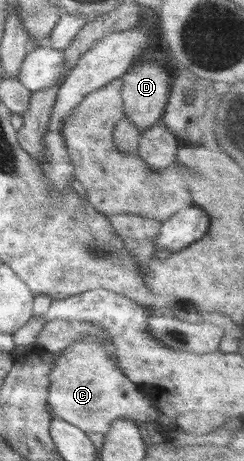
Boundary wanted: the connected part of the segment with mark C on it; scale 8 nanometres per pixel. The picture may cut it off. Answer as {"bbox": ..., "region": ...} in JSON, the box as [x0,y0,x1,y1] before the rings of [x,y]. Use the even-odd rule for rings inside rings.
{"bbox":[48,334,158,435],"region":[[[92,334],[75,340],[62,352],[55,353],[55,364],[50,371],[48,404],[57,418],[65,420],[85,432],[99,432],[103,435],[109,431],[111,422],[116,419],[130,419],[141,423],[156,421],[158,418],[157,408],[152,405],[152,400],[147,396],[145,390],[132,382],[118,367],[118,362],[110,358],[105,349],[105,340]]]}

